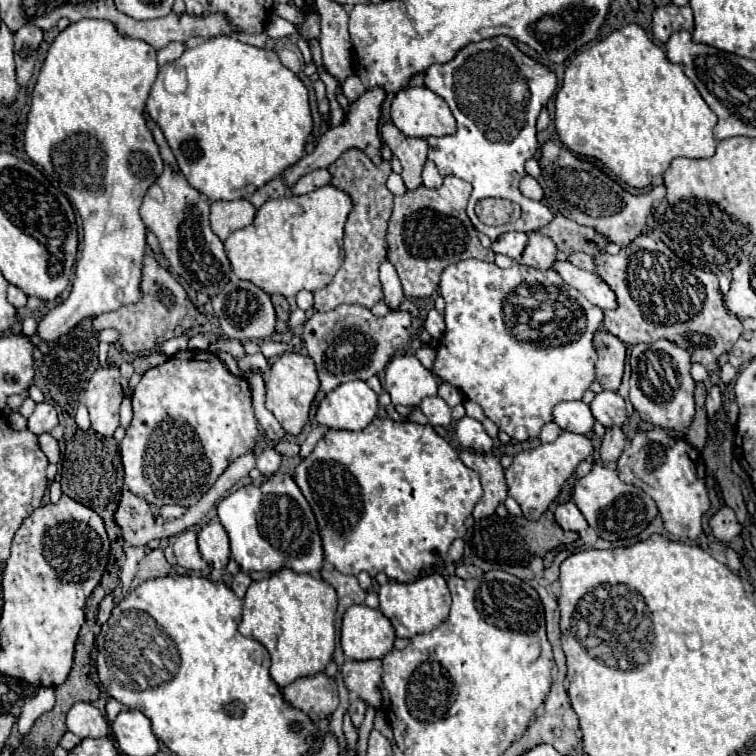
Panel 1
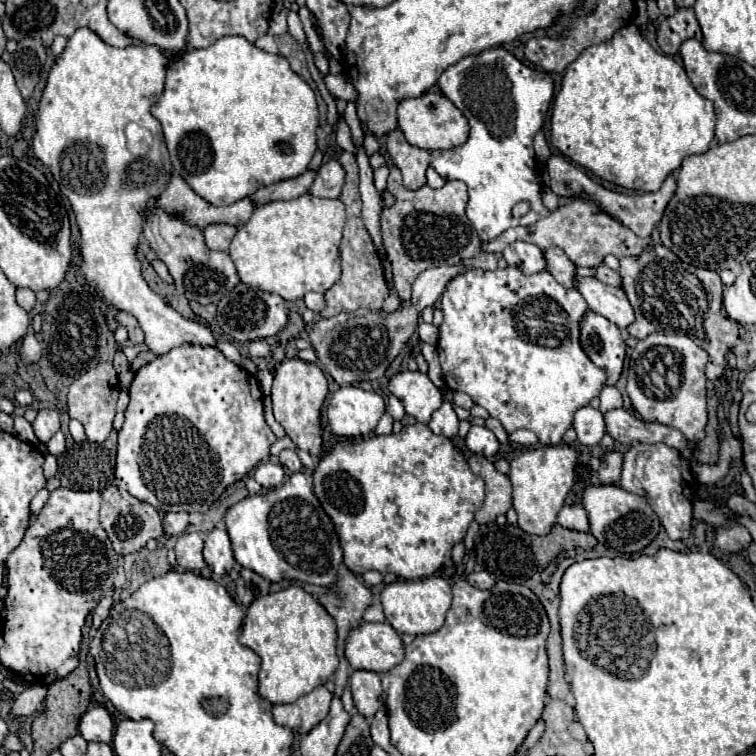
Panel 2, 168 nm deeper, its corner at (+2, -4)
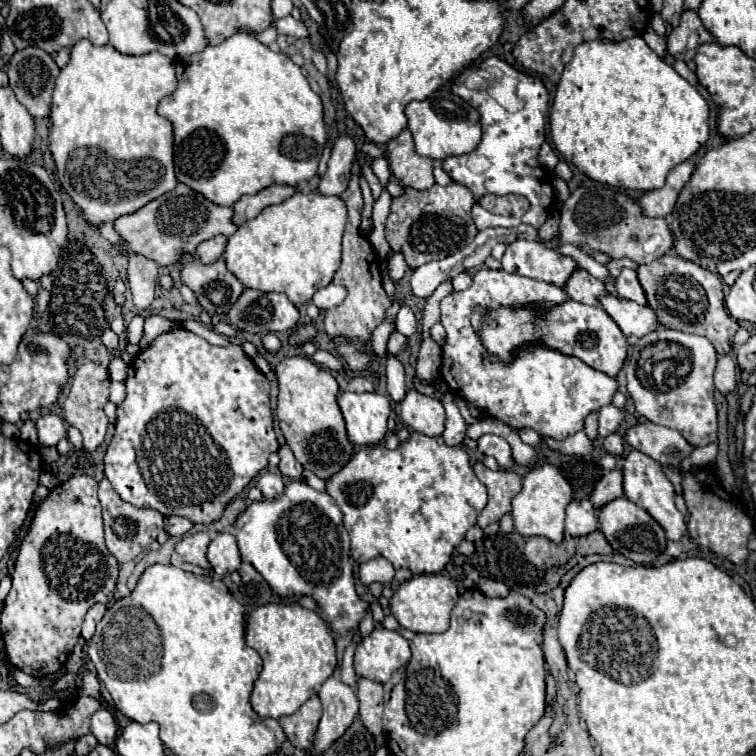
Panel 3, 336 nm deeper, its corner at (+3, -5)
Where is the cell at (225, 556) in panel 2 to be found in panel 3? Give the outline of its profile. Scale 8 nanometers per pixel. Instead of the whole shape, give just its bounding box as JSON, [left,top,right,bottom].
[208,533,240,575]

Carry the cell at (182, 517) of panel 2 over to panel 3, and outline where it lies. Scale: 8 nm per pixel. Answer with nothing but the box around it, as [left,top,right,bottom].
[164,517,194,537]

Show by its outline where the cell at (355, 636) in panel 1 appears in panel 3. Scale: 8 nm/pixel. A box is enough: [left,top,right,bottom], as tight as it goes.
[354,629,410,683]

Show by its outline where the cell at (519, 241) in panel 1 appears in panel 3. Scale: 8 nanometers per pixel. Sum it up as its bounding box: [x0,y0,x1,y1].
[502,239,576,287]

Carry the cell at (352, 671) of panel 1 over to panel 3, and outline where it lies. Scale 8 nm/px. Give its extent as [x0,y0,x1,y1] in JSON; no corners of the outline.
[356,679,384,743]

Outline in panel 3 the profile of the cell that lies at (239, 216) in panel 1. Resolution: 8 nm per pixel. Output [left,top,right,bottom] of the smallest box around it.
[196,235,226,263]

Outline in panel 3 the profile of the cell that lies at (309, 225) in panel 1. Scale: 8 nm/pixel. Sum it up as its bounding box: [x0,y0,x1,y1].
[224,191,348,307]

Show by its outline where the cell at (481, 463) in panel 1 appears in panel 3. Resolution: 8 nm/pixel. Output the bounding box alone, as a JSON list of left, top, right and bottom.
[474,461,522,529]

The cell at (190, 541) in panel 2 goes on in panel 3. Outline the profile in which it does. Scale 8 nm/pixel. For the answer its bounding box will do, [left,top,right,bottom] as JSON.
[176,531,210,569]

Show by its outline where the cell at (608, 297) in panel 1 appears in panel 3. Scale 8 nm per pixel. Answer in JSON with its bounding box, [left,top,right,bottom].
[600,293,658,337]

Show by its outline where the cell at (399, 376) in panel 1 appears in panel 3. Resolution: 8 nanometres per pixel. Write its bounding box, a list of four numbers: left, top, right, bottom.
[402,391,444,437]

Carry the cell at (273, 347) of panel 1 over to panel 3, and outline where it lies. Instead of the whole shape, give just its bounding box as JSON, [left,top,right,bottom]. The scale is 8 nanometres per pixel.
[311,350,344,372]

